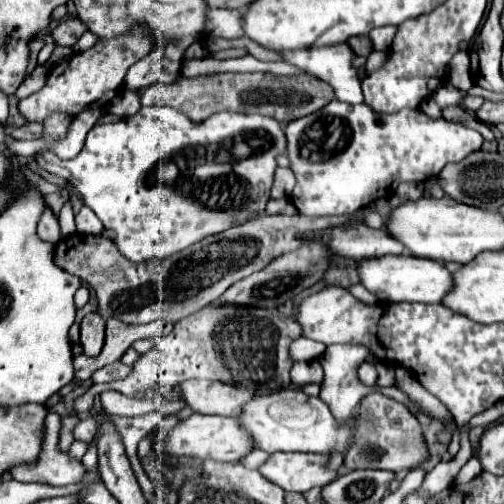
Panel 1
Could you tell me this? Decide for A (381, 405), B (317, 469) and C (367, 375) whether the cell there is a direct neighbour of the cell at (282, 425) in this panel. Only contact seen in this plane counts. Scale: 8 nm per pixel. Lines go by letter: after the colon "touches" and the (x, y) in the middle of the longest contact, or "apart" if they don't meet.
A: touches (356, 433)
B: touches (300, 452)
C: apart

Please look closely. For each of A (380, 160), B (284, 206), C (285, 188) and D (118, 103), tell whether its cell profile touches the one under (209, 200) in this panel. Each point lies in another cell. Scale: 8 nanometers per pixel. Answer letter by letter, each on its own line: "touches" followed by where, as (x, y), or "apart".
A: touches (285, 137)
B: touches (266, 205)
C: touches (273, 181)
D: touches (132, 114)

